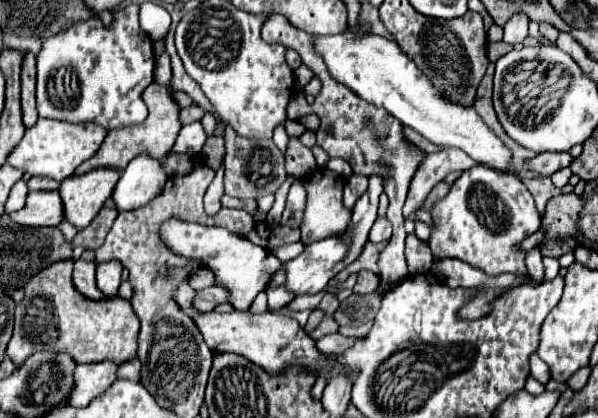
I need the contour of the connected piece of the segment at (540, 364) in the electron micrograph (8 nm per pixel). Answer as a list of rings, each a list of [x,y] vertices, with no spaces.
[[[534,353],[531,356],[535,356],[532,363],[537,363],[537,380],[545,385],[551,379],[550,369],[547,364],[539,358],[537,353]]]

